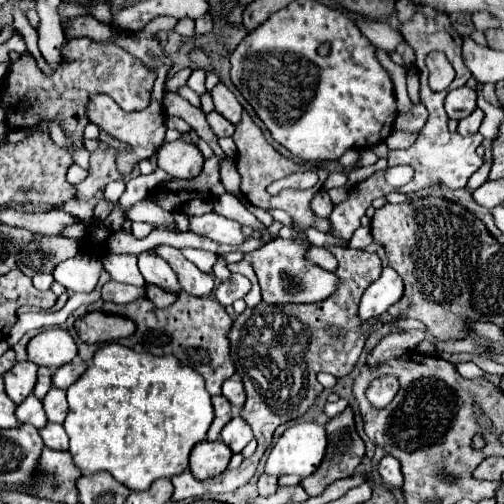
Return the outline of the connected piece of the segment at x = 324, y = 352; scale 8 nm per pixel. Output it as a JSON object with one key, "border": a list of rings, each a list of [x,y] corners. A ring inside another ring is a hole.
{"border":[[[326,246],[336,260],[336,276],[338,288],[322,302],[314,304],[266,304],[260,302],[256,308],[246,308],[230,326],[228,342],[230,342],[230,358],[236,366],[236,372],[242,376],[242,384],[246,390],[246,404],[242,406],[242,418],[252,426],[254,436],[258,440],[256,452],[246,458],[236,470],[222,472],[208,490],[217,482],[217,493],[234,492],[244,486],[256,472],[256,466],[272,442],[272,434],[280,424],[300,418],[310,410],[316,398],[322,394],[322,384],[316,380],[318,372],[334,374],[336,378],[344,378],[352,372],[354,364],[360,358],[366,338],[378,328],[372,324],[370,328],[362,328],[362,318],[358,316],[358,304],[364,290],[378,278],[382,272],[382,262],[378,254],[370,254],[366,250],[352,250],[348,246]],[[326,326],[338,326],[346,330],[346,336],[340,342],[334,342],[326,334]]]}

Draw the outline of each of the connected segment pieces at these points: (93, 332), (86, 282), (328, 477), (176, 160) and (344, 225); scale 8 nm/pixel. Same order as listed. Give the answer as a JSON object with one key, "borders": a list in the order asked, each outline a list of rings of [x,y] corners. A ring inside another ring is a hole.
{"borders":[[[[88,312],[82,318],[76,320],[74,324],[80,340],[88,342],[88,344],[96,344],[96,342],[112,342],[124,336],[132,336],[136,326],[134,322],[120,318],[120,316],[112,316],[112,314],[104,314],[104,312]]],[[[78,254],[56,266],[54,280],[58,280],[70,292],[88,294],[96,288],[102,270],[104,270],[104,266],[102,266],[100,258],[94,258],[88,254]]],[[[346,408],[342,414],[334,416],[328,424],[328,450],[322,466],[300,484],[308,496],[318,496],[334,480],[348,478],[354,474],[354,468],[364,456],[364,442],[356,434],[352,408]]],[[[186,140],[164,142],[158,150],[158,168],[172,178],[194,178],[200,174],[204,158],[200,150]]],[[[384,170],[372,174],[368,180],[352,186],[348,190],[348,198],[334,206],[328,222],[332,226],[330,234],[342,242],[348,242],[356,228],[360,228],[360,218],[366,214],[374,198],[390,194],[394,188],[386,184]]]]}

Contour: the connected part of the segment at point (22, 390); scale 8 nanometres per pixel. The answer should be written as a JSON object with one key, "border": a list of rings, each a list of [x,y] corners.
{"border":[[[22,362],[10,368],[2,378],[6,386],[6,394],[12,398],[12,402],[20,404],[28,394],[32,394],[36,384],[36,370],[38,366],[34,362]]]}

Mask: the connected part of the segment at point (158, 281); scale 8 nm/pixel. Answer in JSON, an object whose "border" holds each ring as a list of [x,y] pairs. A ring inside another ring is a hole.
{"border":[[[142,252],[138,256],[138,268],[140,268],[146,284],[154,284],[154,286],[158,286],[158,288],[162,288],[166,292],[172,292],[172,294],[180,294],[182,292],[176,272],[160,256]]]}

